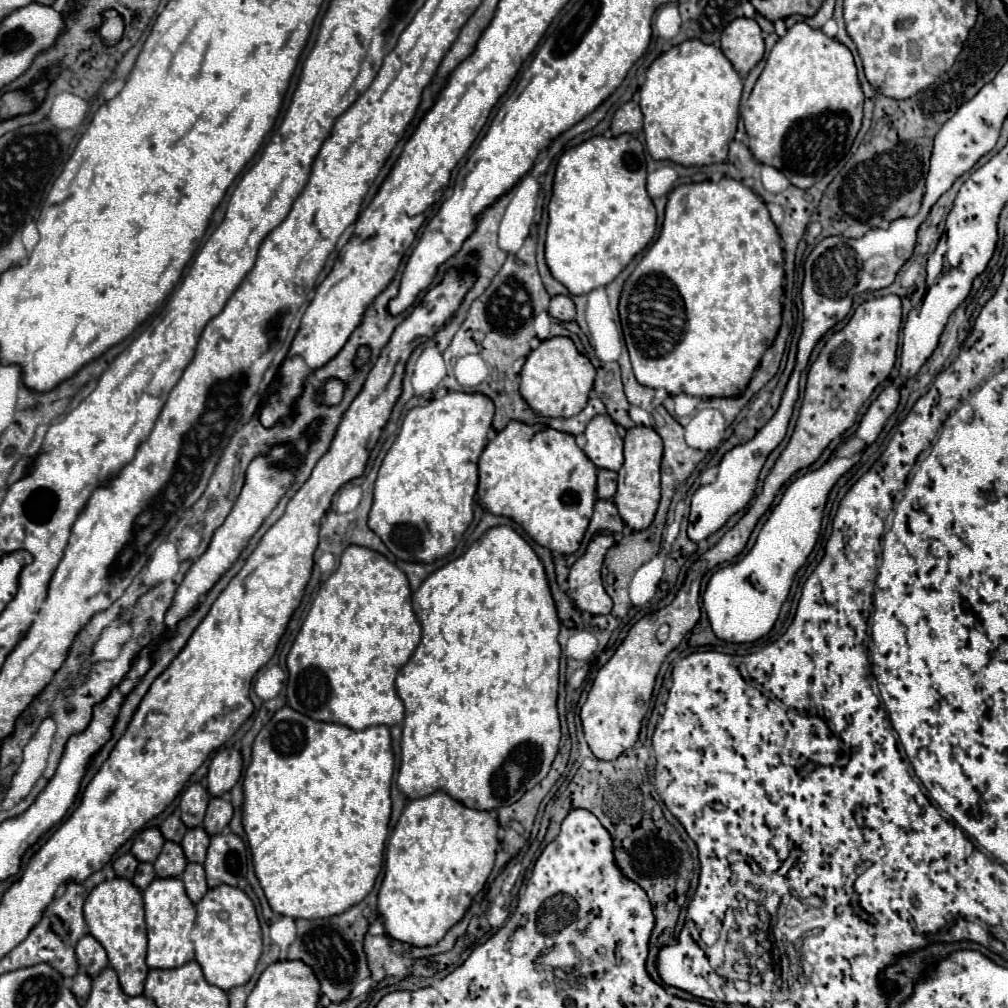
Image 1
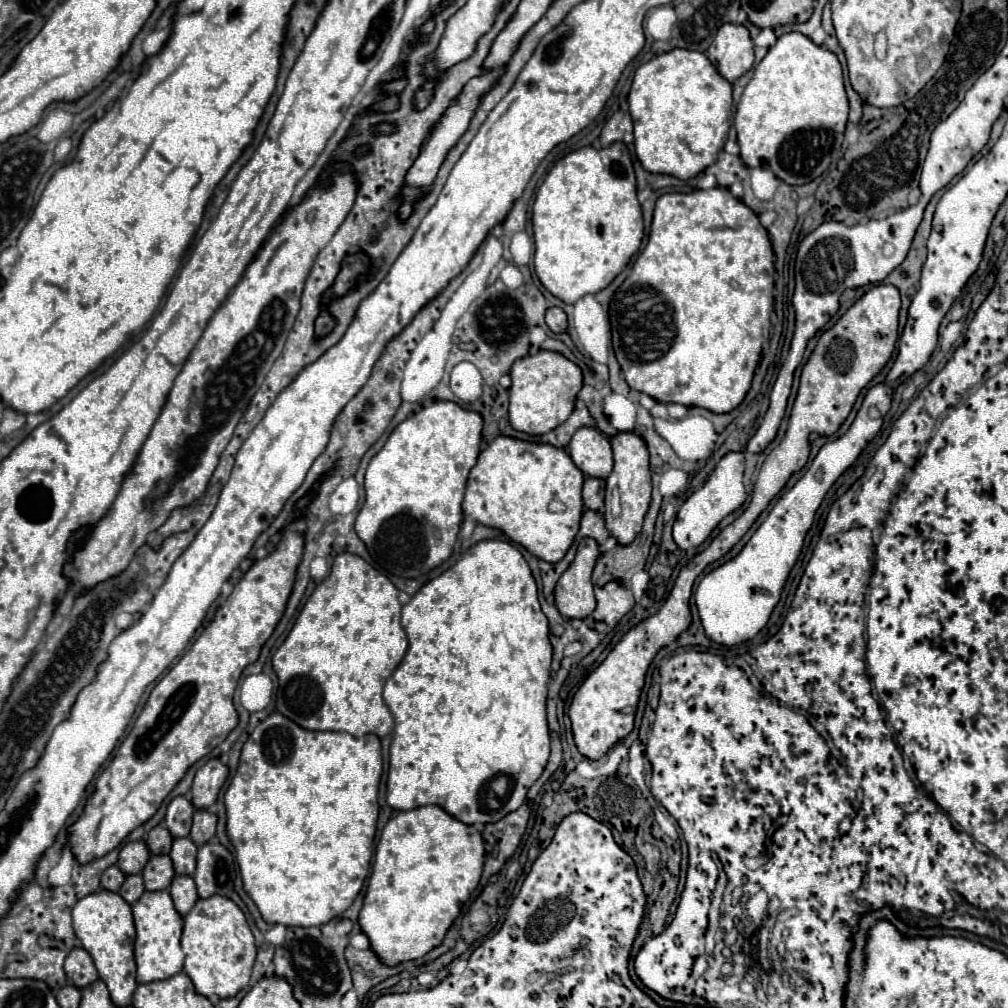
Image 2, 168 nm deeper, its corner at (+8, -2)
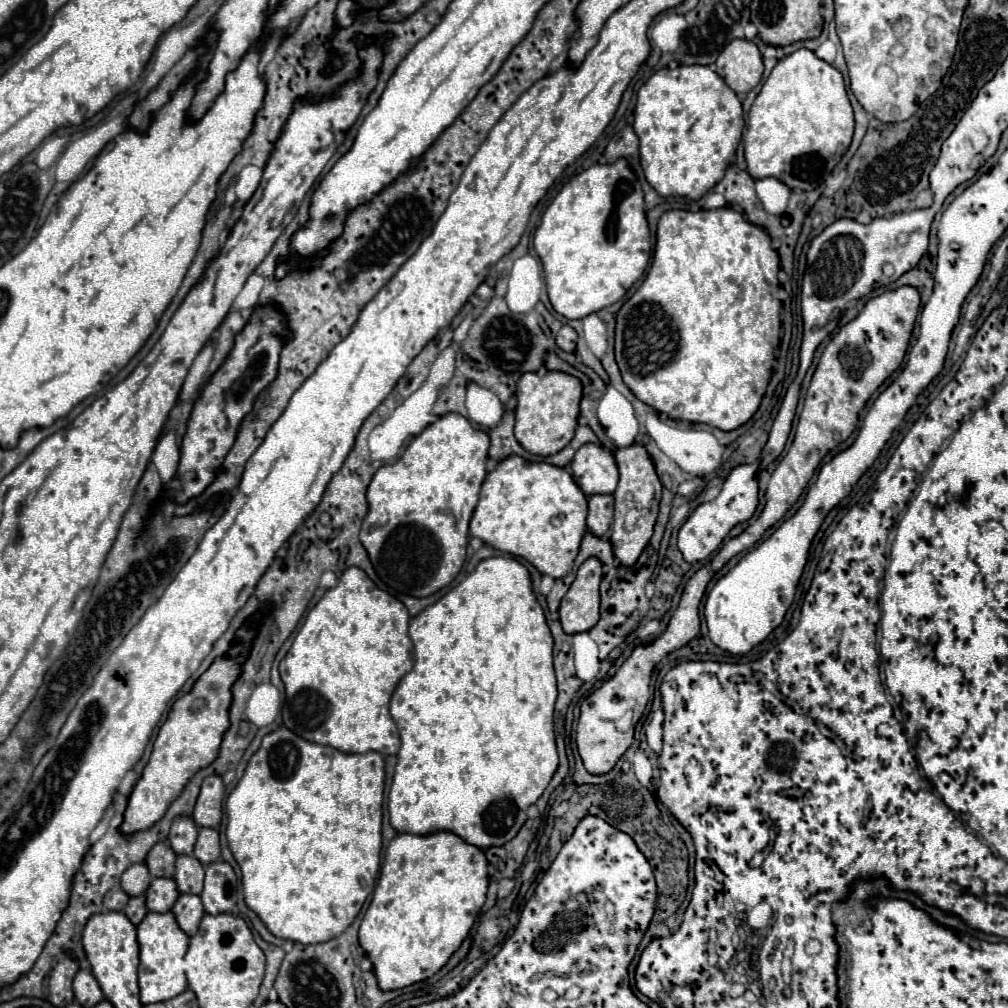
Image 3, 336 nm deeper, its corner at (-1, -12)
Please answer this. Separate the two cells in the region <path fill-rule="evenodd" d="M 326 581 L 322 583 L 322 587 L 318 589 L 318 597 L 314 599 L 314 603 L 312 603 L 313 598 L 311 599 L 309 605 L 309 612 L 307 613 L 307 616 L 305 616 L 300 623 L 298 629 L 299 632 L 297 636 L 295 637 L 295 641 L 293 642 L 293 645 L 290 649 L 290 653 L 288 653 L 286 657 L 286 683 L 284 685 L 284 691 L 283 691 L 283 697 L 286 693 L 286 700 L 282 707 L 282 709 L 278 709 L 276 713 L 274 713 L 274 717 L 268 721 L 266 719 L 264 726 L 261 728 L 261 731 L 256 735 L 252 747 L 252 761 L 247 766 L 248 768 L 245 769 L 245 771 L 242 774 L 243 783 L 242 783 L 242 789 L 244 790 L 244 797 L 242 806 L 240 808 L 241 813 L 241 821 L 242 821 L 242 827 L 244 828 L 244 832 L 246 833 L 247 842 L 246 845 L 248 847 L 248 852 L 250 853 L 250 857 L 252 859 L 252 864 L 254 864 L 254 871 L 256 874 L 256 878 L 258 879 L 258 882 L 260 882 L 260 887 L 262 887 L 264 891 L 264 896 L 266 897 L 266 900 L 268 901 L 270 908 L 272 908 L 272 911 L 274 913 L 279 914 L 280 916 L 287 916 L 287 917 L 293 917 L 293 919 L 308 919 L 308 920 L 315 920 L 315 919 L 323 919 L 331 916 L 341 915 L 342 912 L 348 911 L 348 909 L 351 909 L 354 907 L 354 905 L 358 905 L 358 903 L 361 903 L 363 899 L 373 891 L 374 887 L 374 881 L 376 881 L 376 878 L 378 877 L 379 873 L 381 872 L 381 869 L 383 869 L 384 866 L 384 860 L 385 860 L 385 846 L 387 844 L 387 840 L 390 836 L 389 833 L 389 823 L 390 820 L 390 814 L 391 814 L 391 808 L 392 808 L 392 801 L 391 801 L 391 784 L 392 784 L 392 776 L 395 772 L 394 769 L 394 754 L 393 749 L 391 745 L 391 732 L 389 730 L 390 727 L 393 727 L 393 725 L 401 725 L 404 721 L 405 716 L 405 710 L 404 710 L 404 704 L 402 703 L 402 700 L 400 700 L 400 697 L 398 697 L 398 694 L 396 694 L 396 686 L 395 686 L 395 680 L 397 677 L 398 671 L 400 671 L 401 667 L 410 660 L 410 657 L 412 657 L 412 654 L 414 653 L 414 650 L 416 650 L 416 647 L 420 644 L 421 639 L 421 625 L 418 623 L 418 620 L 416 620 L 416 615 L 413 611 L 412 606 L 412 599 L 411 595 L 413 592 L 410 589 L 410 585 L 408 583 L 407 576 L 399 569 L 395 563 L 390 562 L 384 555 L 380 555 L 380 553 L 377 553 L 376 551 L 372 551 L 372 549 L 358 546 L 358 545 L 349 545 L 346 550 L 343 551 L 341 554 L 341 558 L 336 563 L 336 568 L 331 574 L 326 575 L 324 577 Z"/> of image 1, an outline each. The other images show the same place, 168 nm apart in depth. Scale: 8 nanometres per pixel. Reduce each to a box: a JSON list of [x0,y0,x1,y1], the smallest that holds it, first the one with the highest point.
[[283,545,421,731],[240,704,394,919]]

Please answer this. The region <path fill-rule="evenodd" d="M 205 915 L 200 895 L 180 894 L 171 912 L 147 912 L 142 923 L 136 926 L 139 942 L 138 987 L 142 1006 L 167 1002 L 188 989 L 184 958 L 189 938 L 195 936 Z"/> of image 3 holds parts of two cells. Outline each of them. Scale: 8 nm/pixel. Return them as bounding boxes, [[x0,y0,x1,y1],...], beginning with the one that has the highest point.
[[171,894,206,938],[136,912,189,1006]]

